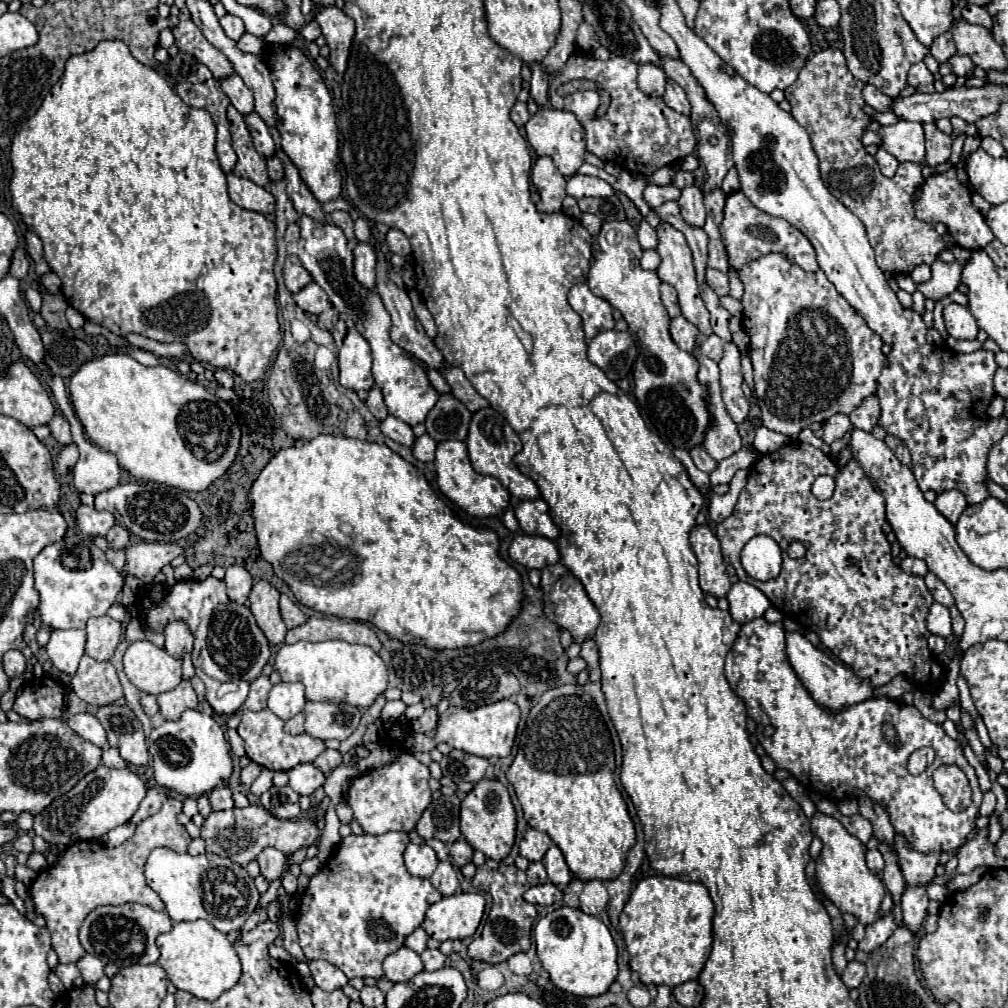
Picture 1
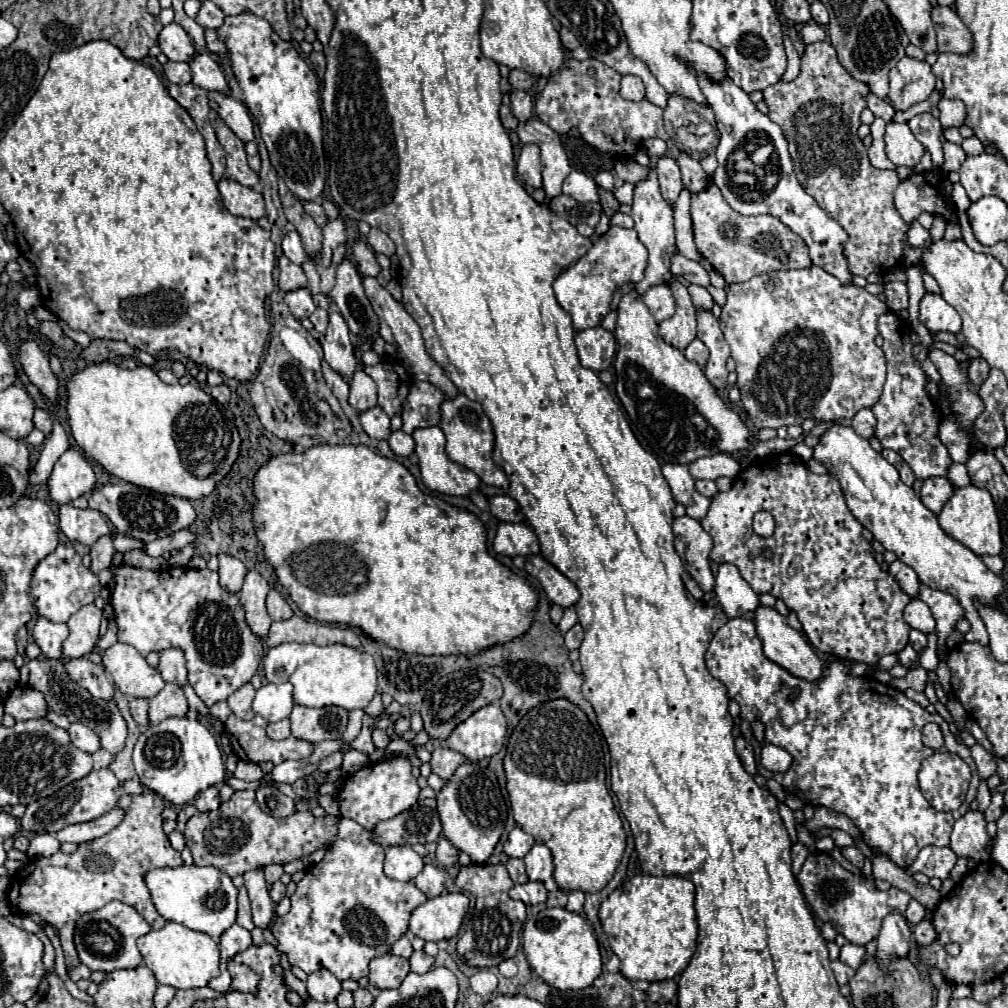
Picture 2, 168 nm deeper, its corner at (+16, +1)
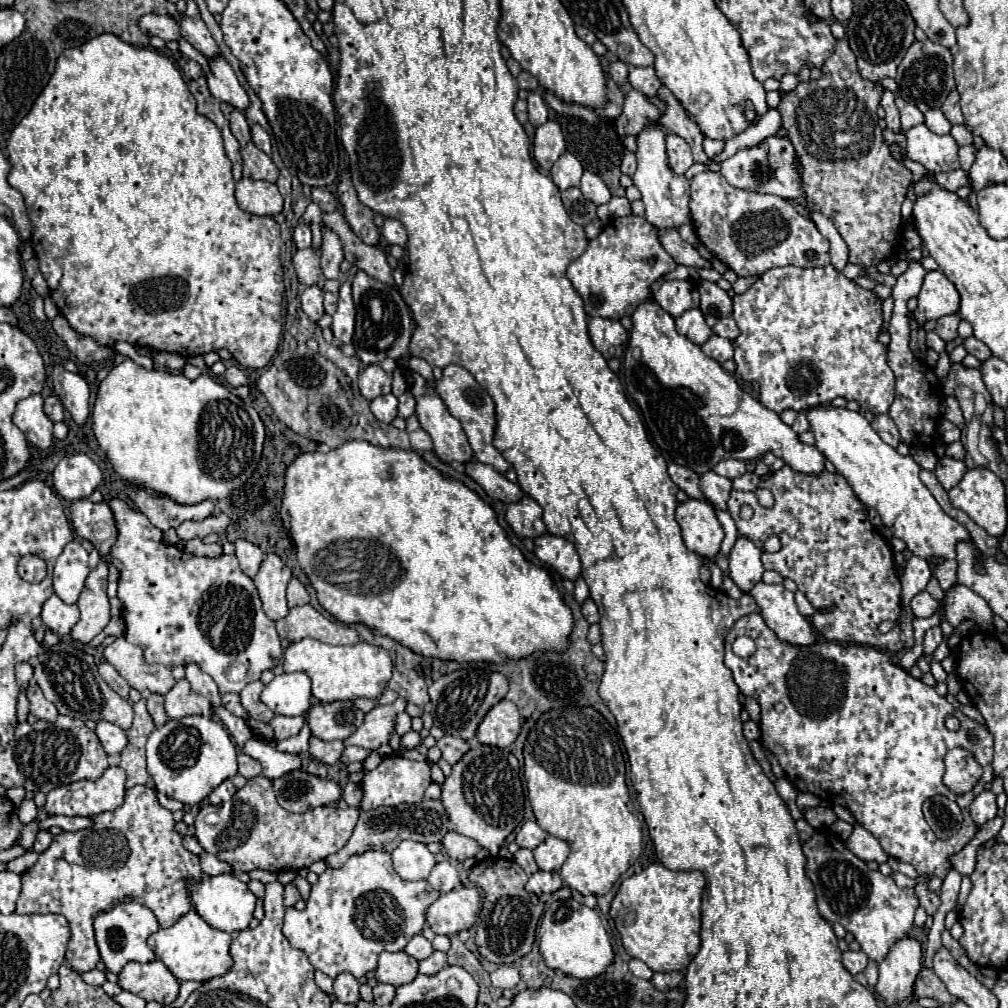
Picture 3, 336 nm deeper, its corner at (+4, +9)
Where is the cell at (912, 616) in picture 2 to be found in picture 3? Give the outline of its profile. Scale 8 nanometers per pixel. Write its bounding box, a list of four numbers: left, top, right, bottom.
[912,590,936,618]

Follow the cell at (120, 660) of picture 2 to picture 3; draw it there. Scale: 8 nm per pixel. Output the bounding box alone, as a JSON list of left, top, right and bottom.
[104,638,176,694]

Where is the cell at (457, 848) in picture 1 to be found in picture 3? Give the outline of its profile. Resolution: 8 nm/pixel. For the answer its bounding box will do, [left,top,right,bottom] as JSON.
[442,831,480,862]

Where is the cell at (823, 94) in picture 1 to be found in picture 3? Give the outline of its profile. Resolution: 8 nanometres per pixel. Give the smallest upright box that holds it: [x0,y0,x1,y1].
[778,40,912,266]

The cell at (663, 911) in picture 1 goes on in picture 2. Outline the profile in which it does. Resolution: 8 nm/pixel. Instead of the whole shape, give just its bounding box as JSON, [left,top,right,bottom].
[600,874,696,980]

